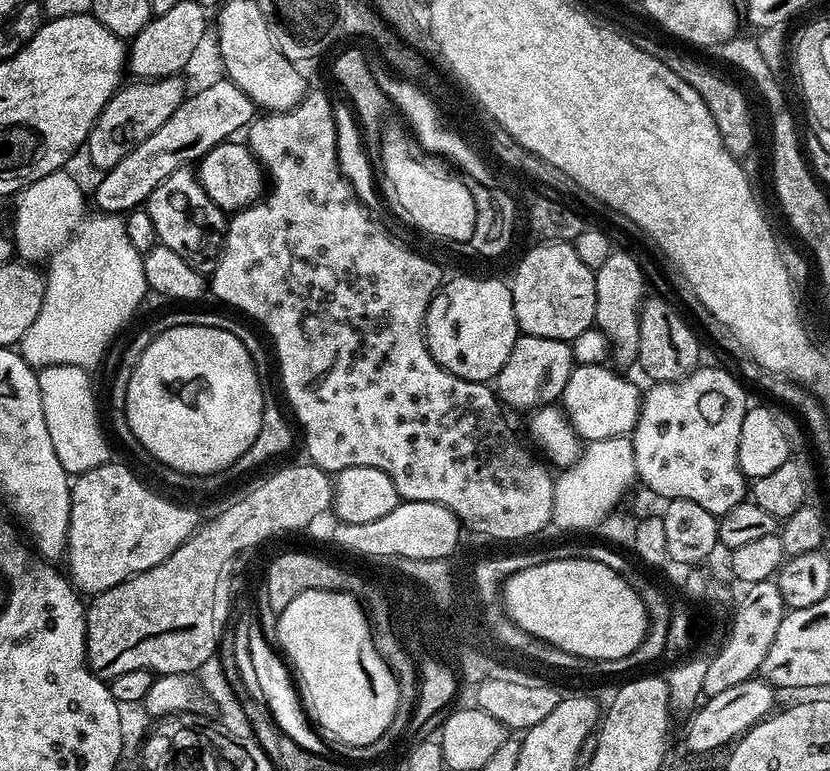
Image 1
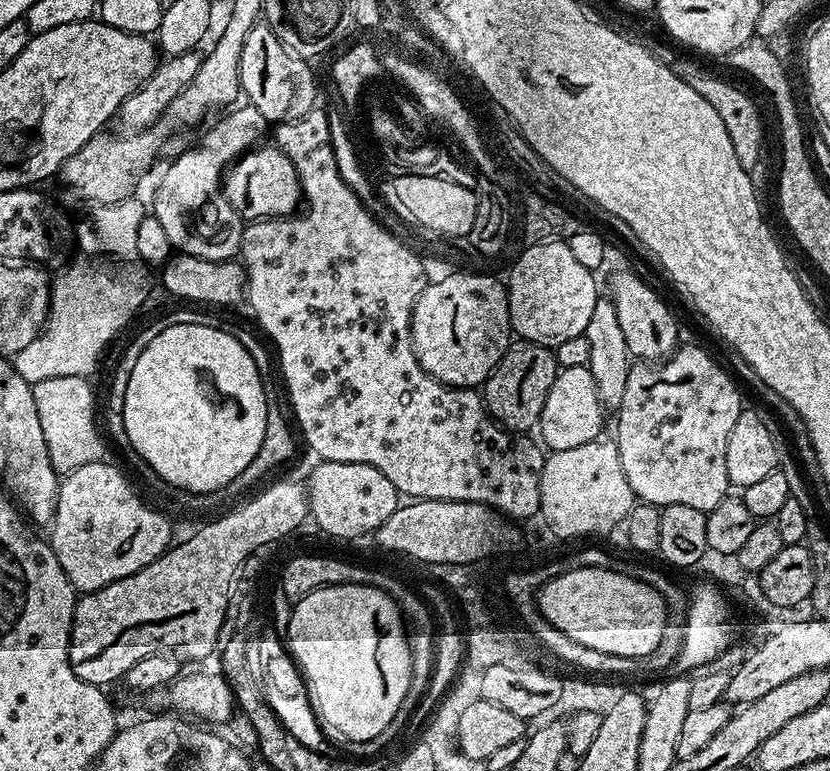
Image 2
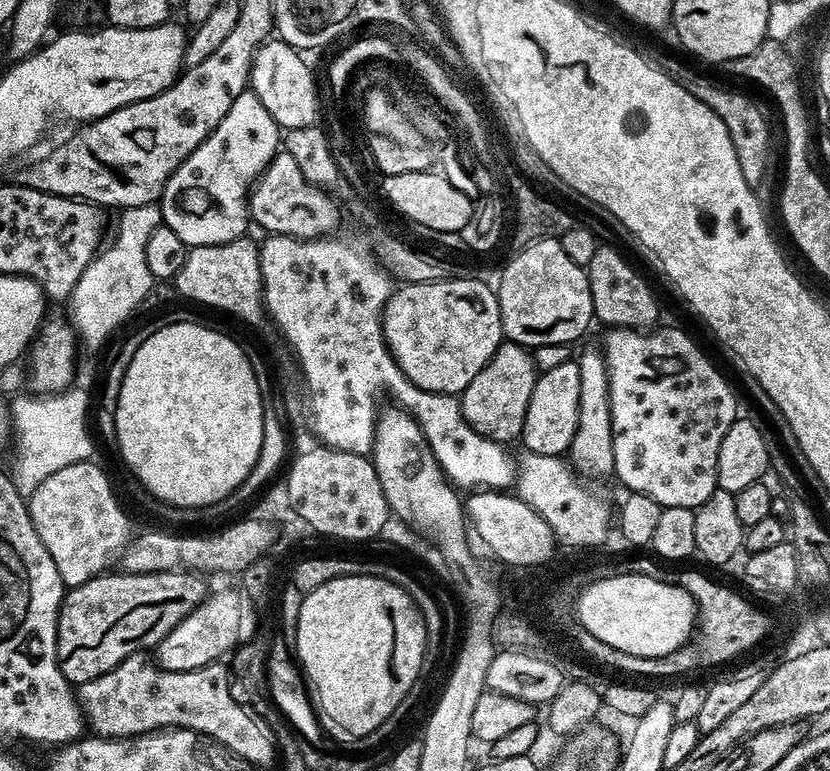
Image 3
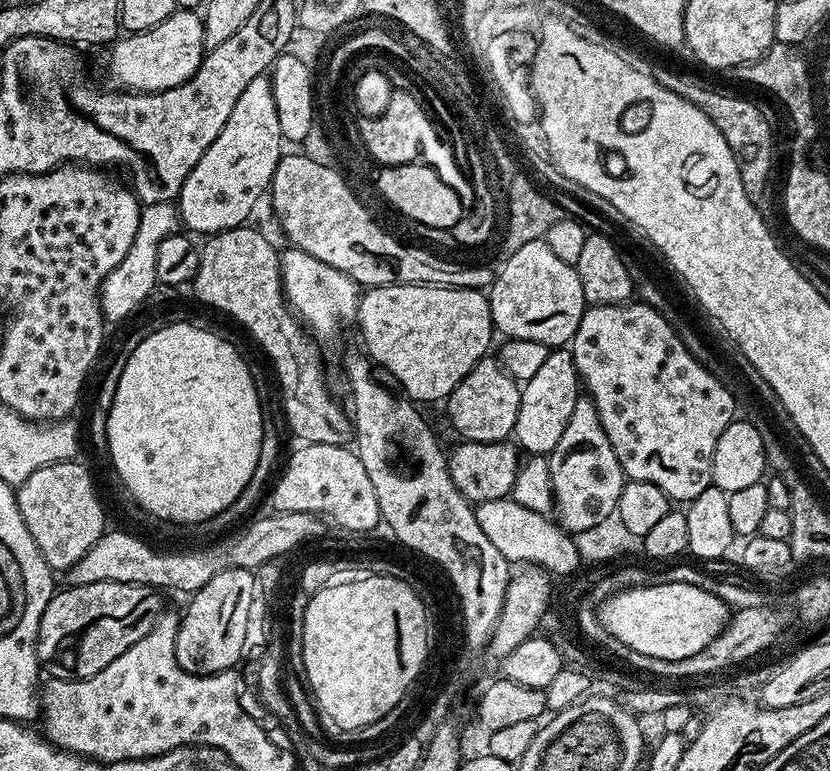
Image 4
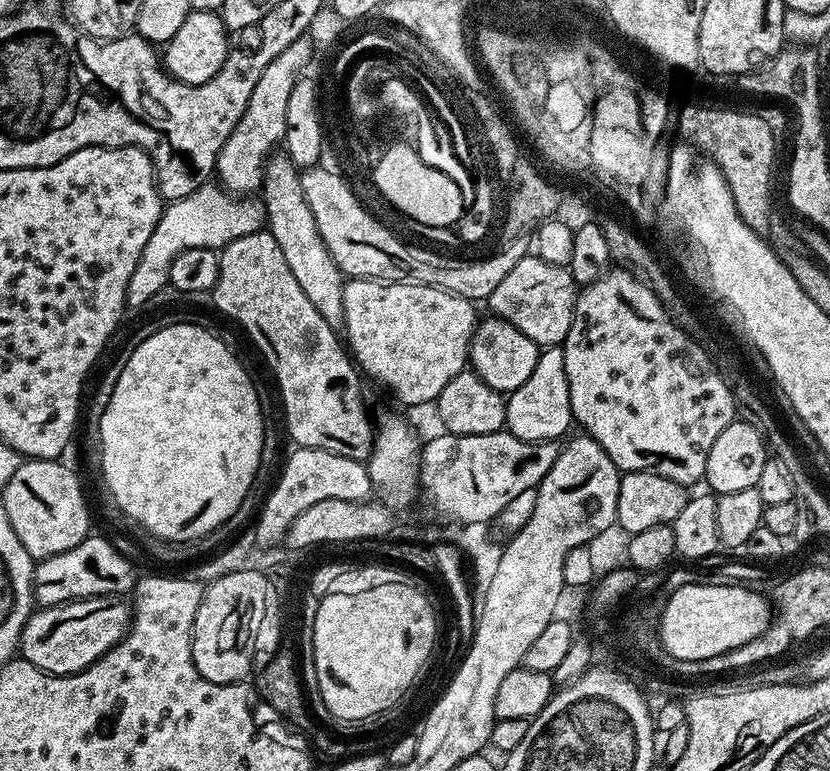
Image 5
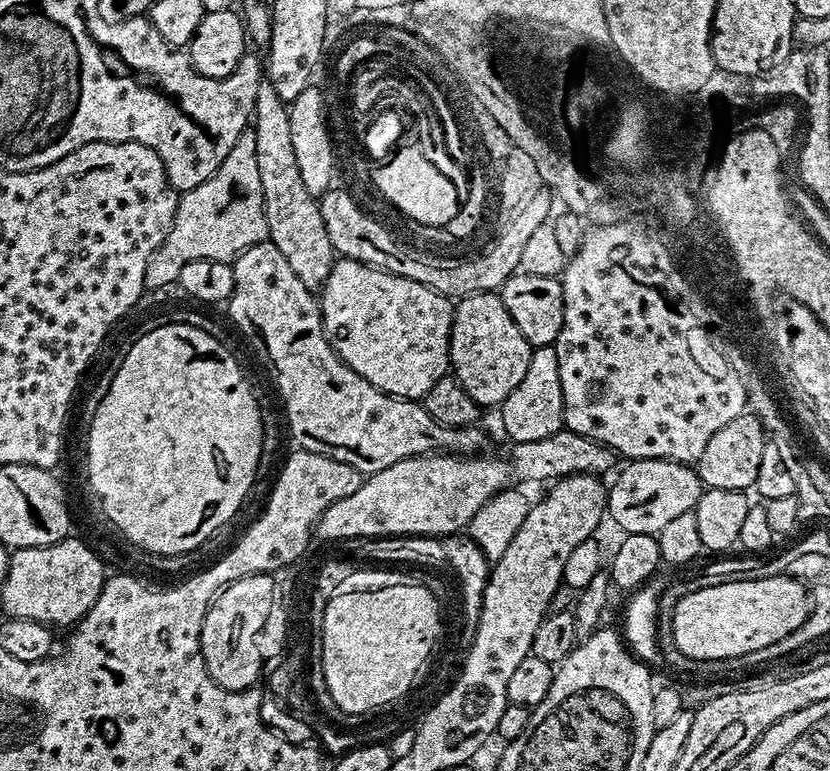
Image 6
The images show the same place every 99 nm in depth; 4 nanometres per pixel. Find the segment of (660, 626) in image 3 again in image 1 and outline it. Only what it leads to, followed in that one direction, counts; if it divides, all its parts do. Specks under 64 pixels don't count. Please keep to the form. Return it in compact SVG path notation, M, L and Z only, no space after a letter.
M548 560L522 569L504 581L502 608L526 634L586 660L626 658L639 648L649 633L649 616L643 595L632 589L617 569L598 561Z

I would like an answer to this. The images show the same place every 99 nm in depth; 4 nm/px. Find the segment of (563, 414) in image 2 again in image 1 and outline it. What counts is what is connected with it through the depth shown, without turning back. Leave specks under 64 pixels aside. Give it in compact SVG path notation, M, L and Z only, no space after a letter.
M607 363L603 364L576 364L572 369L570 378L566 378L566 390L562 390L559 403L562 405L565 416L572 423L572 429L581 441L605 440L615 436L627 436L631 433L633 426L638 422L640 413L640 401L642 399L641 389L636 389L632 380L627 380L619 371L614 372L608 368Z

